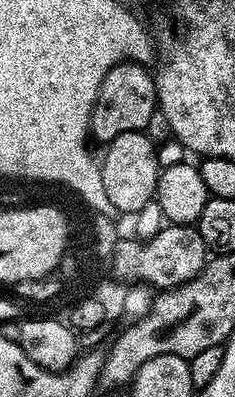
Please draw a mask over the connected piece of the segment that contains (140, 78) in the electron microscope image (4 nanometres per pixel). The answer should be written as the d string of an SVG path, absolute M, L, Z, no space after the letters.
M120 62L115 64L103 76L103 84L99 88L99 96L93 105L89 117L89 133L101 144L115 140L115 136L123 136L123 132L144 131L145 125L158 113L157 83L154 75L138 62Z

